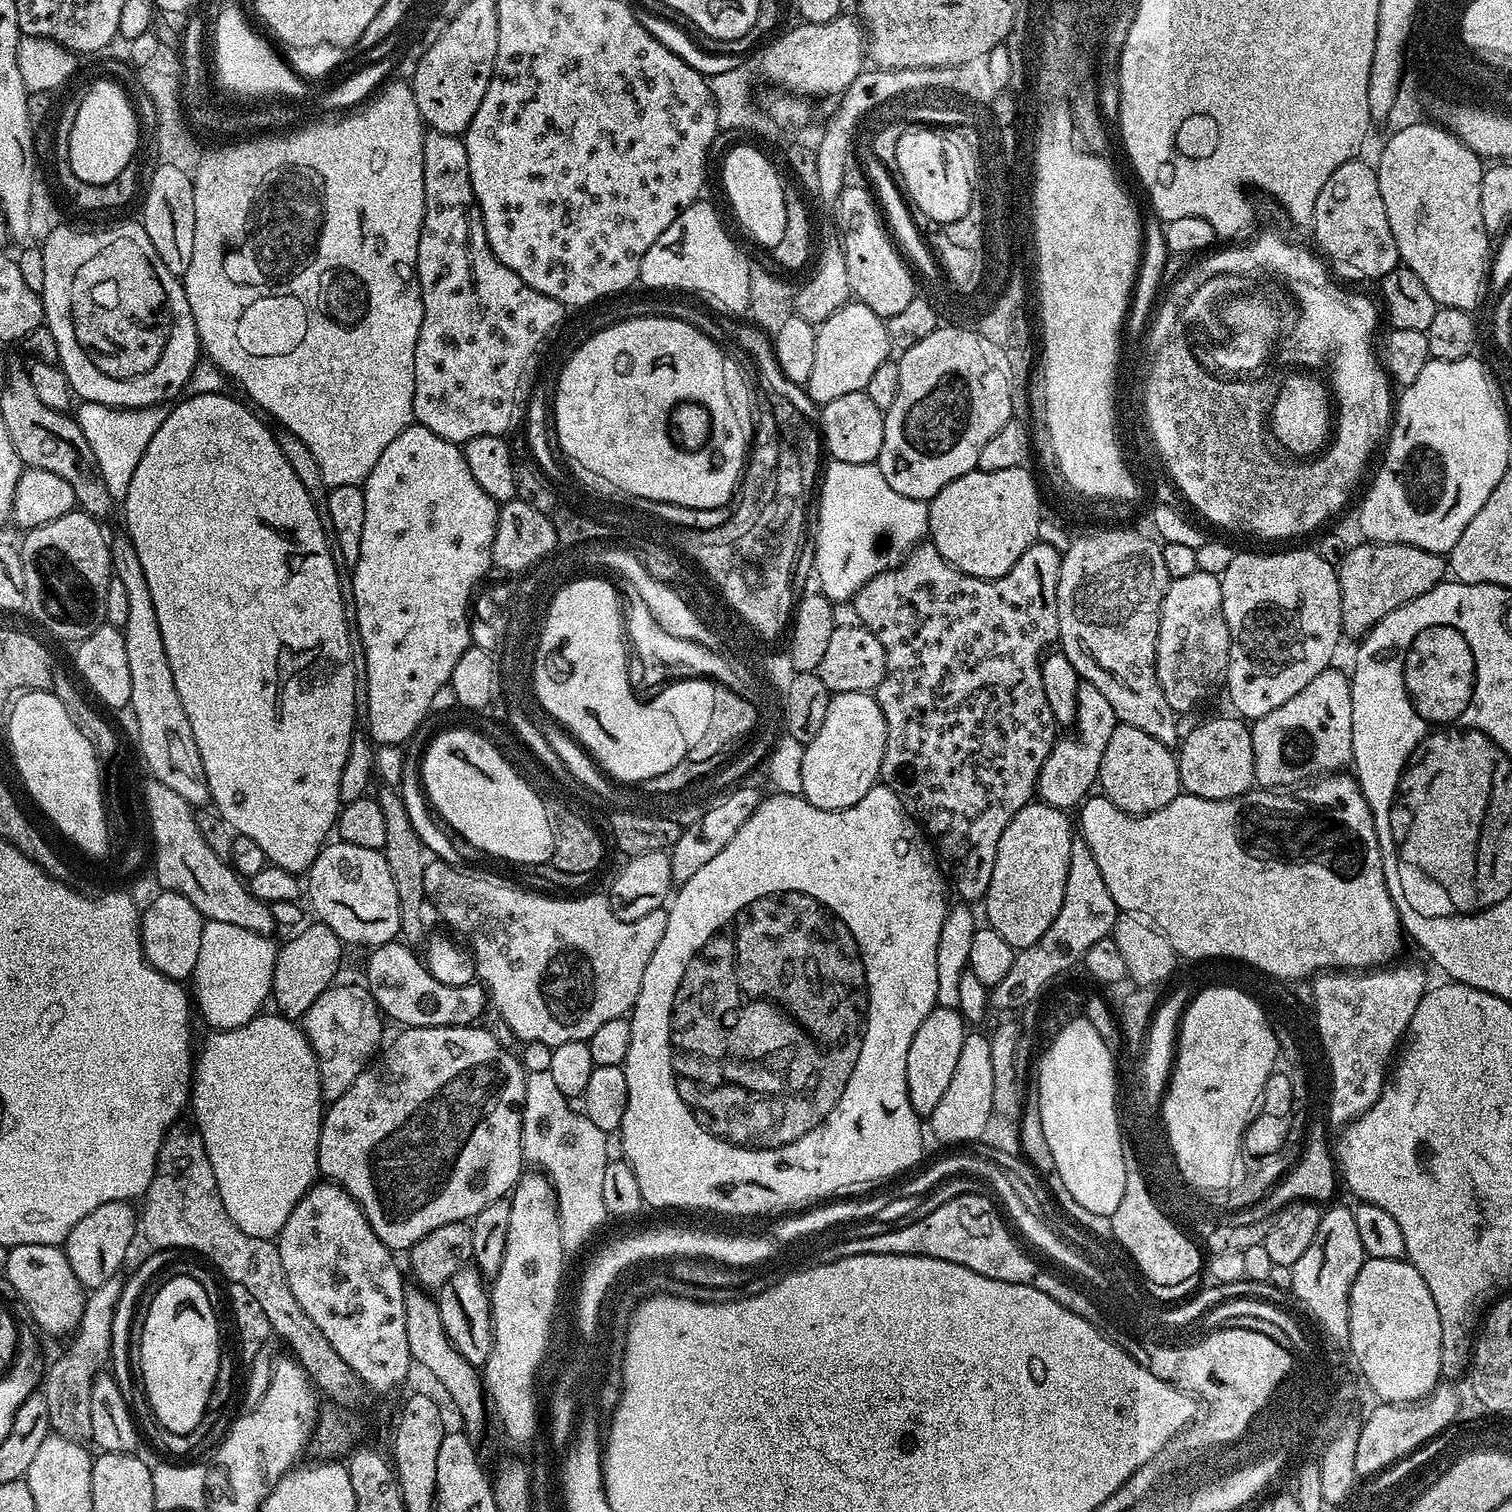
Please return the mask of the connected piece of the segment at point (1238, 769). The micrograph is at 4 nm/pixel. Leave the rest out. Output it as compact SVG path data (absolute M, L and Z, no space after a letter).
M1216 716L1201 724L1193 723L1190 731L1183 733L1178 744L1176 765L1180 771L1181 789L1187 795L1225 800L1253 791L1256 775L1252 729L1243 719L1232 716Z

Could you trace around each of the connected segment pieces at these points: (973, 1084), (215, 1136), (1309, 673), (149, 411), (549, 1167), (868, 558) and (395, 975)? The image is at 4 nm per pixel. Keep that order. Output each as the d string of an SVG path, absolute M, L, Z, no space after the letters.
M972 1030L967 1033L962 1042L962 1054L958 1054L958 1066L950 1077L950 1087L938 1101L938 1107L930 1118L932 1132L944 1144L968 1144L971 1140L979 1141L986 1130L986 1121L990 1118L990 1102L994 1098L994 1066L990 1062L990 1042L985 1033Z
M261 1014L237 1028L226 1028L211 1033L212 1037L201 1046L194 1060L192 1086L190 1089L190 1112L196 1115L195 1127L202 1142L206 1146L206 1154L210 1158L210 1166L214 1170L214 1182L218 1182L218 1194L222 1194L222 1206L226 1206L226 1214L234 1218L234 1226L242 1230L242 1234L250 1234L259 1240L272 1240L279 1237L282 1226L299 1200L306 1195L309 1188L317 1183L320 1167L318 1166L318 1142L320 1141L320 1121L326 1111L326 1101L320 1089L319 1061L315 1056L311 1043L303 1027L295 1019L288 1019L281 1014L267 1016Z
M1311 547L1296 548L1293 552L1272 552L1269 556L1240 550L1220 577L1220 585L1222 614L1226 614L1226 626L1230 630L1230 662L1226 677L1228 700L1245 721L1254 722L1270 714L1270 710L1278 710L1282 702L1290 702L1298 690L1310 686L1318 674L1333 667L1336 647L1342 641L1340 577L1333 561L1320 556Z
M84 402L74 412L74 417L82 433L85 434L94 459L98 464L101 477L106 482L106 490L115 502L126 498L126 490L130 486L130 478L134 478L142 454L146 454L146 446L150 446L150 438L158 434L158 426L167 418L169 409L164 406L154 408L111 408L98 402Z
M546 1070L527 1073L526 1094L522 1109L522 1150L529 1165L543 1171L556 1189L560 1233L565 1253L576 1252L592 1232L606 1221L602 1202L602 1177L610 1159L609 1137L590 1118L571 1108L569 1097L558 1090Z
M829 459L822 468L822 479L818 484L818 496L820 492L820 521L816 524L816 576L820 579L819 591L833 602L848 602L855 597L856 592L866 582L870 582L879 572L889 572L903 562L905 556L928 536L928 504L922 500L906 498L898 494L898 490L890 490L890 482L882 474L879 463L875 464L851 464L850 462L838 462Z
M399 939L390 941L389 944L380 944L377 948L371 949L367 953L368 965L364 968L366 987L380 1012L389 1020L397 1020L404 1028L437 1028L446 1026L447 1028L466 1028L477 1023L476 1020L484 1012L484 1007L489 1007L490 1001L488 991L479 982L473 982L466 986L446 986L430 974L428 965L424 963L419 955L416 956L407 948L400 944Z

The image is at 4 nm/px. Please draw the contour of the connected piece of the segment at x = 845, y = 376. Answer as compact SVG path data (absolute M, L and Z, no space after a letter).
M859 302L843 304L837 312L830 314L830 318L826 318L817 327L816 337L818 338L818 350L814 350L814 370L810 370L806 391L817 406L834 402L834 398L842 398L842 394L865 391L870 378L874 375L874 370L878 370L878 366L882 366L882 362L890 356L888 325L885 317L874 314L870 306Z

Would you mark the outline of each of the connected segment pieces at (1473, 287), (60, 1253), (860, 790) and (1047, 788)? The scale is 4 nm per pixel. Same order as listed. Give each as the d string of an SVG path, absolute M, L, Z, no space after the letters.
M1423 122L1405 129L1397 128L1384 141L1381 162L1375 168L1378 178L1378 190L1382 190L1382 202L1386 206L1386 218L1390 218L1390 234L1394 234L1394 242L1398 246L1400 264L1405 268L1414 270L1418 278L1422 278L1422 286L1430 290L1430 298L1434 298L1437 306L1446 308L1461 308L1464 312L1472 312L1480 304L1480 295L1486 288L1486 277L1490 272L1490 248L1488 252L1488 240L1490 234L1482 222L1482 178L1484 177L1485 165L1481 157L1477 156L1474 150L1470 150L1456 137L1455 132L1447 127L1439 128L1436 124Z
M13 1244L8 1248L3 1275L10 1282L12 1292L20 1295L22 1303L32 1315L31 1323L41 1333L64 1336L75 1333L83 1314L86 1290L78 1282L63 1247L55 1244Z
M838 692L829 699L826 710L826 722L822 722L822 730L814 734L809 744L804 746L802 754L802 795L814 806L827 812L840 812L849 808L871 790L877 783L882 754L886 750L886 718L882 718L882 710L878 706L875 695L866 692Z
M1081 682L1078 686L1078 714L1074 725L1076 740L1057 739L1046 762L1042 762L1040 777L1036 779L1035 795L1043 803L1055 808L1075 809L1097 787L1102 754L1106 754L1110 734L1114 734L1117 723L1114 706L1106 702L1098 686Z

